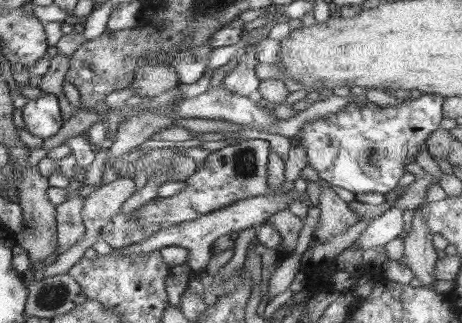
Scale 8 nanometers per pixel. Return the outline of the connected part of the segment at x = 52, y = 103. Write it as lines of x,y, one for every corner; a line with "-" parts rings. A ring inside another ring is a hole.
45,92
41,97
25,104
22,116
29,134
39,136
43,140
56,135
64,123
59,110
58,98

